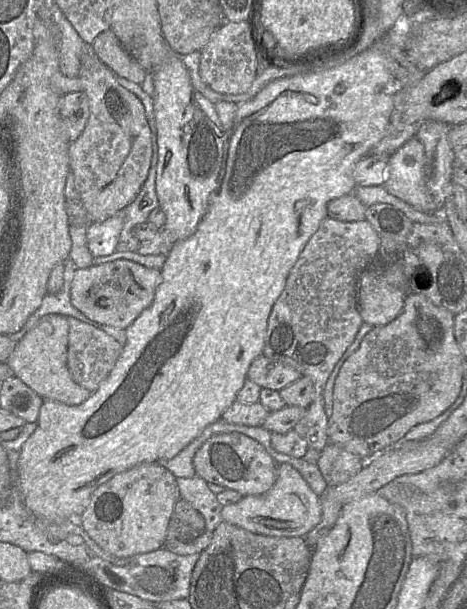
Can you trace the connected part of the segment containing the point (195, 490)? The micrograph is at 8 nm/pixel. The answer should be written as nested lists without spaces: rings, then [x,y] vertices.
[[[198,475],[193,478],[176,478],[176,480],[180,498],[185,499],[193,508],[203,515],[206,531],[213,533],[222,521],[221,511],[223,510],[223,506],[218,502],[217,495],[209,489],[208,483]]]

